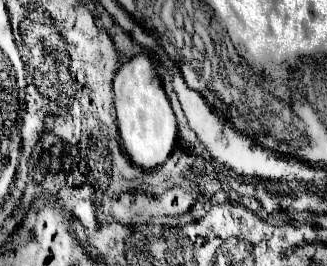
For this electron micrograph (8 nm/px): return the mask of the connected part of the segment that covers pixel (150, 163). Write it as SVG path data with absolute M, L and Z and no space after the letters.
M134 56L120 66L114 76L114 106L122 146L130 160L144 170L152 170L164 164L164 160L172 154L176 146L178 128L174 110L170 106L170 98L166 96L156 66L148 56Z

